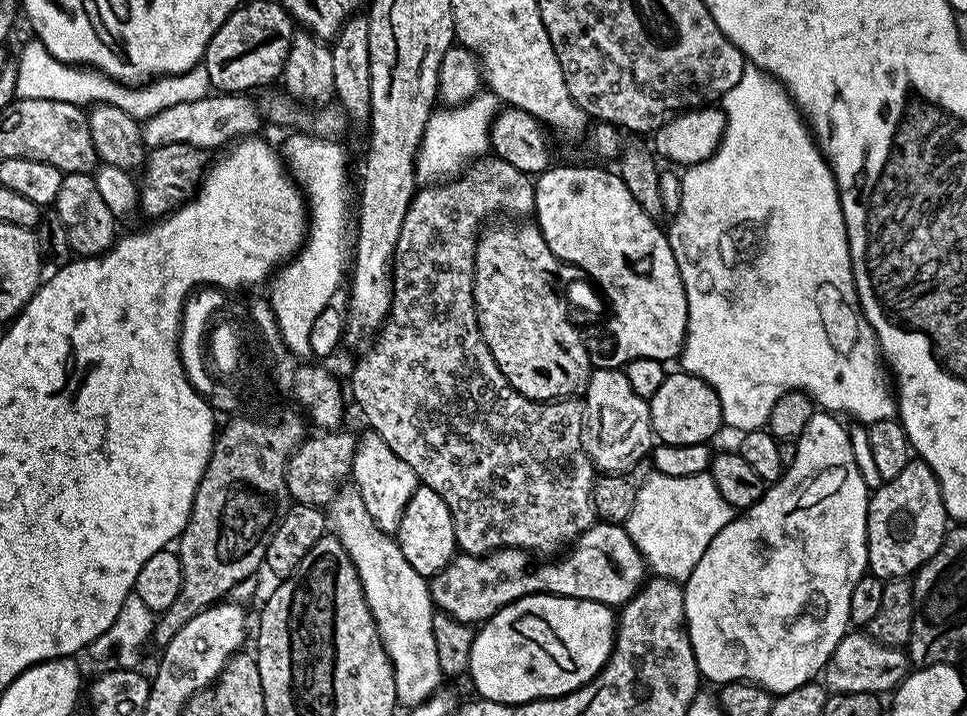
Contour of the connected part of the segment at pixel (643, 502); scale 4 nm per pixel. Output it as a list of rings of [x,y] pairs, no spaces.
[[[654,470],[639,488],[624,527],[656,576],[683,582],[688,580],[714,536],[730,523],[733,515],[734,509],[722,498],[711,473],[673,478]]]

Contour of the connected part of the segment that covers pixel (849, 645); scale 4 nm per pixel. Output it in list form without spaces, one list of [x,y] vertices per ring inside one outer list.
[[[852,630],[840,639],[838,646],[834,646],[834,654],[830,654],[828,664],[822,673],[822,683],[832,694],[841,692],[885,694],[884,692],[891,693],[899,688],[909,671],[910,661],[901,649],[888,648],[863,631]]]

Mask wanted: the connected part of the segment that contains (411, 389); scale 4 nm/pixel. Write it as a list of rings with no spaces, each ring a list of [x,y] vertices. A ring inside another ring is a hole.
[[[495,154],[477,159],[459,178],[448,178],[443,182],[432,182],[421,187],[412,197],[412,205],[406,210],[406,222],[402,222],[402,234],[398,234],[398,246],[392,255],[392,308],[388,312],[387,320],[367,345],[368,353],[357,362],[356,369],[352,372],[350,396],[351,399],[352,396],[356,399],[361,414],[368,419],[367,427],[377,432],[382,442],[386,442],[386,446],[390,446],[390,450],[394,450],[394,454],[398,454],[398,458],[402,458],[402,462],[406,462],[406,466],[414,470],[417,481],[423,487],[434,490],[444,499],[454,522],[457,549],[469,556],[486,556],[489,552],[498,551],[499,548],[522,548],[532,554],[556,551],[559,553],[575,544],[580,534],[598,520],[596,507],[592,501],[594,465],[584,448],[583,403],[576,398],[541,402],[526,398],[521,392],[514,390],[514,386],[506,382],[502,370],[498,370],[494,354],[490,354],[486,342],[480,337],[480,324],[476,320],[472,283],[476,269],[476,242],[481,231],[480,223],[483,222],[484,216],[498,211],[499,208],[532,210],[535,207],[536,185],[533,177],[515,166],[510,166],[510,162],[499,160]]]

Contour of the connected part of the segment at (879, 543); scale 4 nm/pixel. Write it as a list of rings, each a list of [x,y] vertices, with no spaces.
[[[913,458],[909,460],[906,470],[902,470],[902,474],[898,474],[898,478],[890,478],[883,481],[880,487],[871,493],[868,501],[868,572],[873,576],[881,578],[908,578],[918,571],[925,562],[936,553],[938,546],[942,546],[944,537],[950,528],[950,517],[948,511],[944,508],[942,502],[942,490],[938,486],[938,478],[934,474],[934,470],[930,470],[930,466],[926,461]]]

